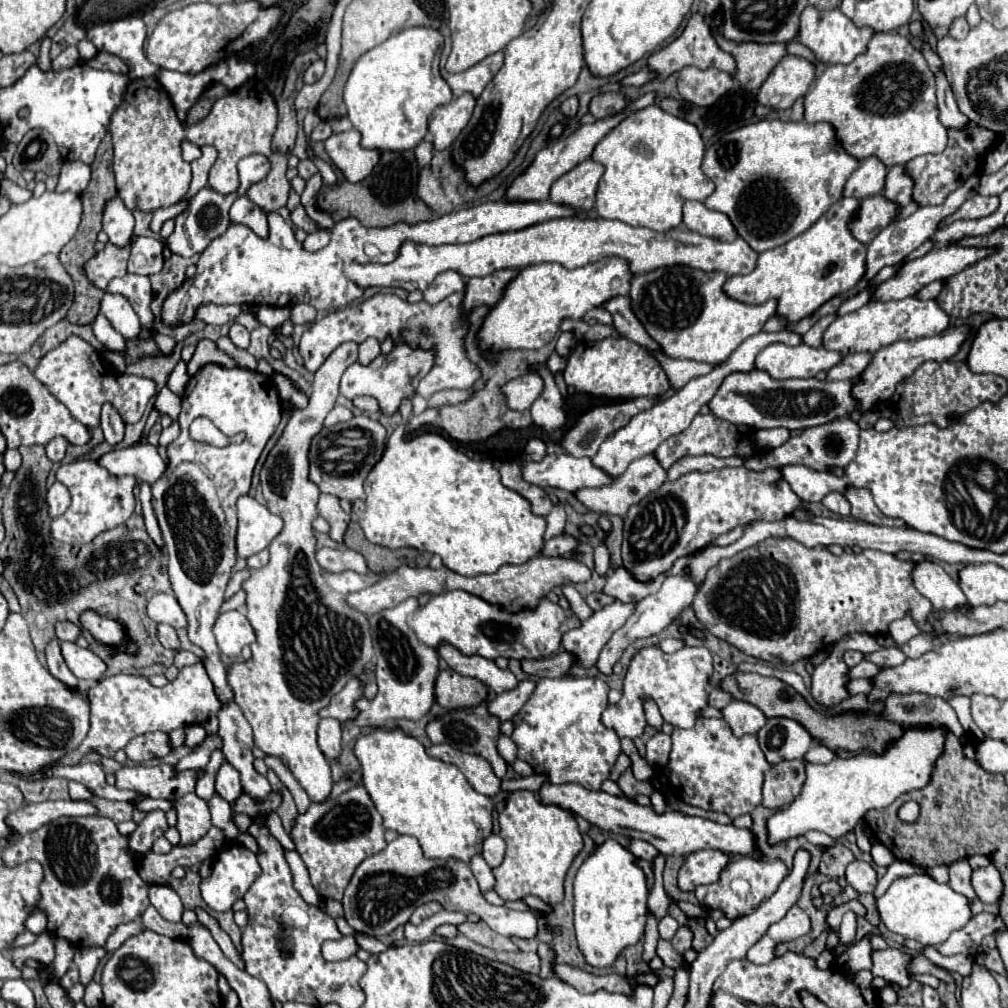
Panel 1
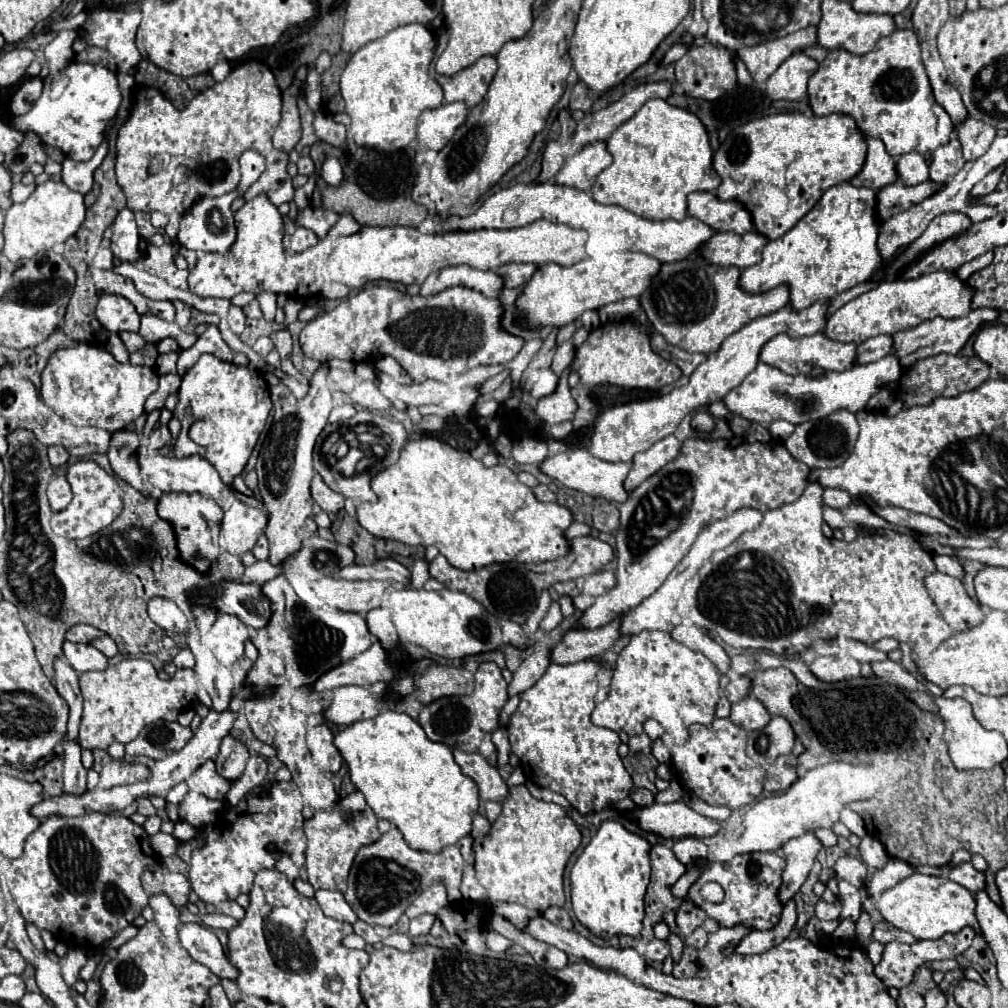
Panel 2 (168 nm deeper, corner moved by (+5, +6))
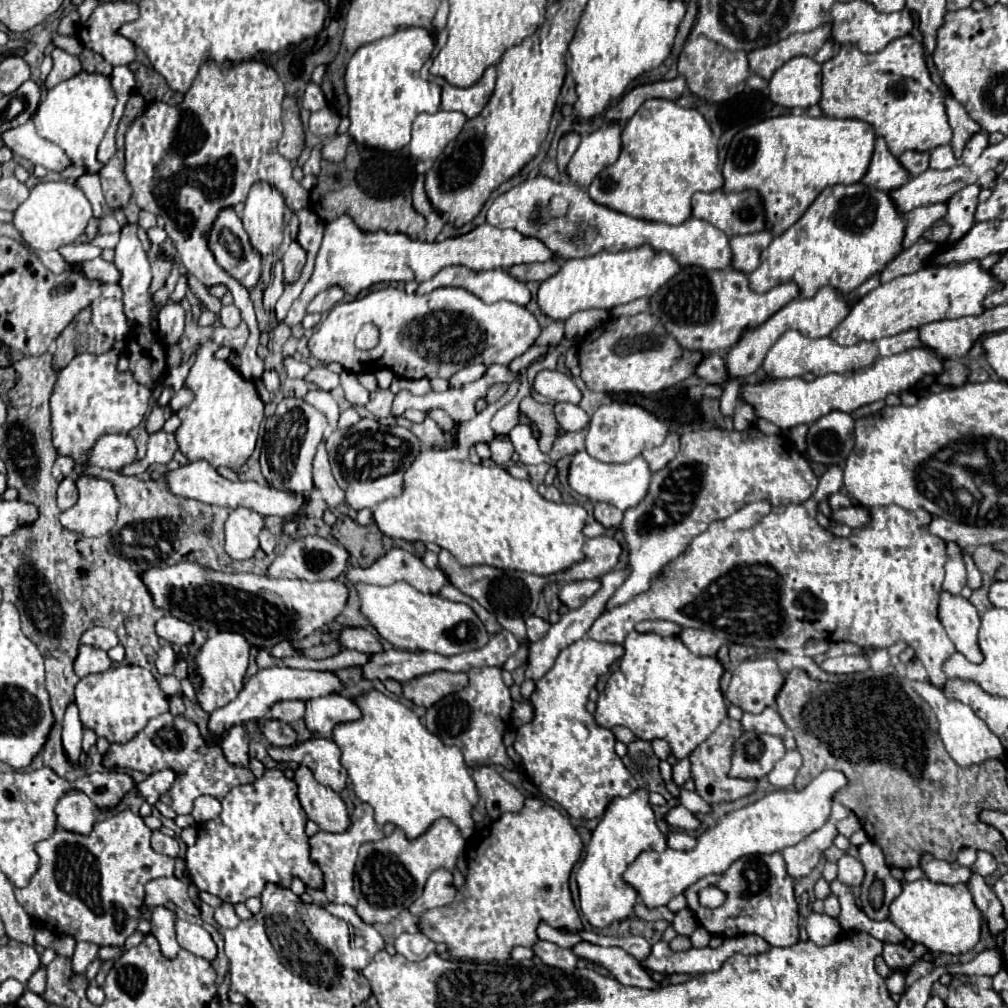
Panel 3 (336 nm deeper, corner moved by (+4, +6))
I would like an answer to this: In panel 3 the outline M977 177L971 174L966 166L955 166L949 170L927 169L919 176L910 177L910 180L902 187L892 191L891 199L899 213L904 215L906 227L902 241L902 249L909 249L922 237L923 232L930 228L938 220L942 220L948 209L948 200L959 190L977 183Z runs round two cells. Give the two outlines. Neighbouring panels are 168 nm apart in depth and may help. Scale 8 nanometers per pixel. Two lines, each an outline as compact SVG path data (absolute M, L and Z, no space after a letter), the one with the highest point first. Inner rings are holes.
M955 166L949 170L927 169L892 191L891 199L899 213L906 215L921 206L948 203L954 194L969 184L977 183L977 179L966 166Z
M948 203L931 204L921 206L904 215L906 227L902 241L902 249L909 249L922 237L923 232L930 228L938 220L942 220L948 209Z

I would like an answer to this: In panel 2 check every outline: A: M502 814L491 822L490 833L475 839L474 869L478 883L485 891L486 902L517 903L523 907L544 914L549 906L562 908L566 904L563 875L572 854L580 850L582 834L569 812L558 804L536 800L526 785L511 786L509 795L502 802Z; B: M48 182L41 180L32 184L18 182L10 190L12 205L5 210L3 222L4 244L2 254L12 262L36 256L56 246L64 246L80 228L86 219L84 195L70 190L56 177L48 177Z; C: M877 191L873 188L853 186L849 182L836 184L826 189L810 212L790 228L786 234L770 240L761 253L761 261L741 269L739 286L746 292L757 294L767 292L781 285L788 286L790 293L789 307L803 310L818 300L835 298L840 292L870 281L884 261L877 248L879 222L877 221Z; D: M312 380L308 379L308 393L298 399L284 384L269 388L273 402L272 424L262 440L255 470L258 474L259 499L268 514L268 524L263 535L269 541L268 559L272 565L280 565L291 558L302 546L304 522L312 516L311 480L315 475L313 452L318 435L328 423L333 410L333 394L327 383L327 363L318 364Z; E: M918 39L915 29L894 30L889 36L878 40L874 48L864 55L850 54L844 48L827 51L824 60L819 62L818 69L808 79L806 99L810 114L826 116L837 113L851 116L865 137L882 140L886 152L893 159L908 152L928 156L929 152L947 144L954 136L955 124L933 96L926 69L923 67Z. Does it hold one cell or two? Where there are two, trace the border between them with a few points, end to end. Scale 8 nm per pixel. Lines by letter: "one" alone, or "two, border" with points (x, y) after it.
A: one
B: two, border (37, 182), (25, 200), (12, 203)
C: one
D: one
E: one

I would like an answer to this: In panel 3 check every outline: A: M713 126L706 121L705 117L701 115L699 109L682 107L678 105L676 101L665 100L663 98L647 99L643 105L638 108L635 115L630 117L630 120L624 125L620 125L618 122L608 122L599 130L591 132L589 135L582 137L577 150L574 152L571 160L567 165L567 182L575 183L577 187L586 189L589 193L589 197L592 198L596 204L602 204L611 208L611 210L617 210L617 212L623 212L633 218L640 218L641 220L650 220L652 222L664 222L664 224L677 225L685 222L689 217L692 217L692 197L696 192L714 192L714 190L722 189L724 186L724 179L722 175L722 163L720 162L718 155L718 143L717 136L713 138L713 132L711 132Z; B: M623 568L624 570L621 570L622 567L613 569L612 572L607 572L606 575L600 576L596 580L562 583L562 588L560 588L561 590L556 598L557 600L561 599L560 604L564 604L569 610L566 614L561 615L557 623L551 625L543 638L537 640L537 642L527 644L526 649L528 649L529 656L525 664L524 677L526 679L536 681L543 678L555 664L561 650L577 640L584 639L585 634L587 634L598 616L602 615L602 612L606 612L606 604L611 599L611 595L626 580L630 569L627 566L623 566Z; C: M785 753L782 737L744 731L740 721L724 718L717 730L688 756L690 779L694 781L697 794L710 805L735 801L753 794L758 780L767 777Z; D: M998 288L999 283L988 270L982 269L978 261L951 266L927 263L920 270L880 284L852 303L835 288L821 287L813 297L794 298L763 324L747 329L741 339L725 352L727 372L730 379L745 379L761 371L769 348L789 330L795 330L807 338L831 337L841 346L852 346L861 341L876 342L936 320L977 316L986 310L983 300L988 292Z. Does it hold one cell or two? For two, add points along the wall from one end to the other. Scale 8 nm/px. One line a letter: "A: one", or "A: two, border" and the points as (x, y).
A: two, border (622, 125), (620, 133), (621, 149), (618, 157), (590, 182), (587, 189)
B: two, border (598, 578), (598, 589), (580, 605), (569, 609)
C: two, border (744, 731), (733, 744), (728, 773), (734, 777), (758, 779)
D: two, border (850, 303), (848, 311), (829, 333), (830, 336)

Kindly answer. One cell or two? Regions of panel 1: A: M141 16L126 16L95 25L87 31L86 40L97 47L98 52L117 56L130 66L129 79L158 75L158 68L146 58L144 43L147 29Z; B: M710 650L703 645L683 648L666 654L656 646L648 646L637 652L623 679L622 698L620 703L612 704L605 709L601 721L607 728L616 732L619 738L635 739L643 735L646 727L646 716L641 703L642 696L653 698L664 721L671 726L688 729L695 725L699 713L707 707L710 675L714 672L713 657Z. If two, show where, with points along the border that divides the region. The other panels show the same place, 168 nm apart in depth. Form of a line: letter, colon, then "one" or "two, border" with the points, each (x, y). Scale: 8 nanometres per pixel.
A: one
B: one

